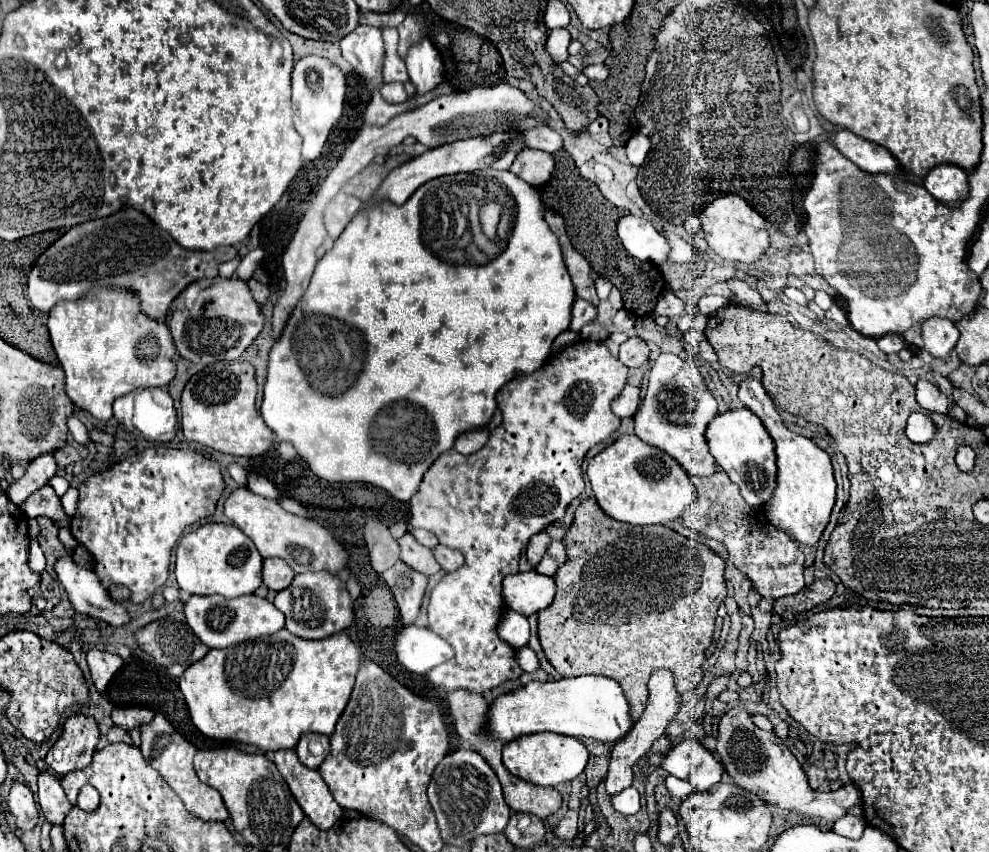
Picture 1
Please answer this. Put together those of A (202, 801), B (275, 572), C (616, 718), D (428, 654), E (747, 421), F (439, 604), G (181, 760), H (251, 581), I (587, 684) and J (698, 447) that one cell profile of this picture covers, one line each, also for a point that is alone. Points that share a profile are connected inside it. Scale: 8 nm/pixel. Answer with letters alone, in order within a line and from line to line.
A G
B
C I
D
E
F
H
J

